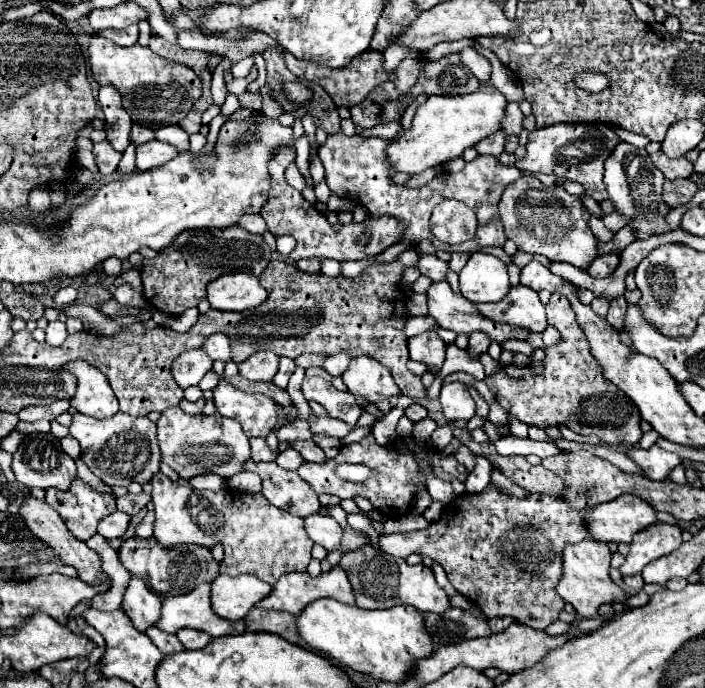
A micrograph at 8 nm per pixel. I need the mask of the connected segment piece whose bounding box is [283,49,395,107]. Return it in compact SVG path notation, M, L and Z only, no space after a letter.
M367 49L363 55L355 57L345 69L325 69L323 65L309 65L309 61L297 61L289 51L285 51L285 63L289 67L291 73L295 73L299 77L299 73L303 75L303 79L307 79L309 83L317 83L321 85L329 97L333 99L335 105L343 105L343 107L353 107L357 103L361 103L375 87L383 85L385 81L395 81L395 71L385 71L383 69L383 53Z

